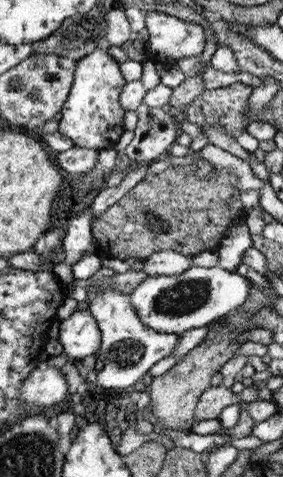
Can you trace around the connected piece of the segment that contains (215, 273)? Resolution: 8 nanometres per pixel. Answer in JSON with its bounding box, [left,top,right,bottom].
[132,266,254,333]

